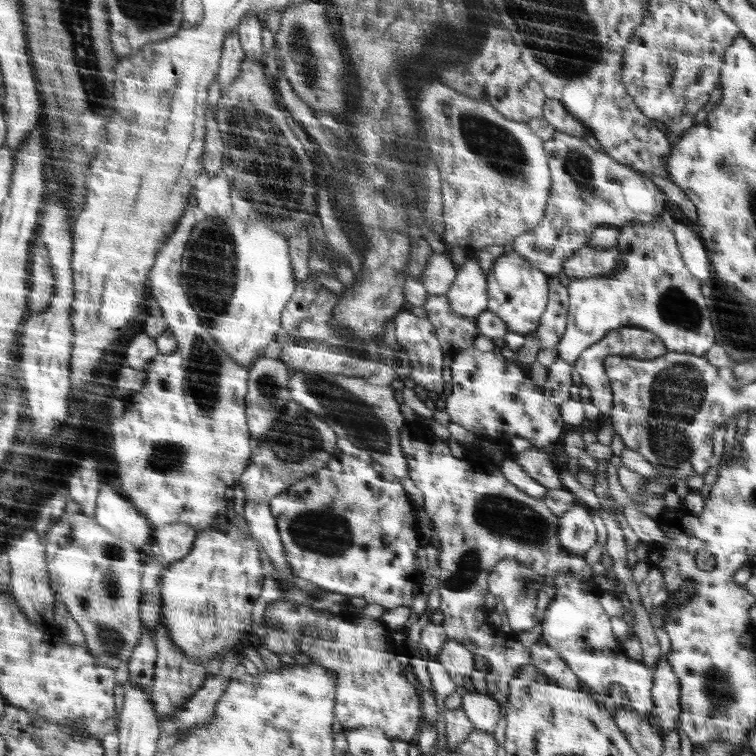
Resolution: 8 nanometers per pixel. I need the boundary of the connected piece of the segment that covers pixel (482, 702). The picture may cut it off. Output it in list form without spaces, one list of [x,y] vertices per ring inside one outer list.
[[[472,692],[461,697],[461,708],[467,714],[468,720],[477,730],[493,734],[497,722],[500,720],[502,706],[487,694]]]

